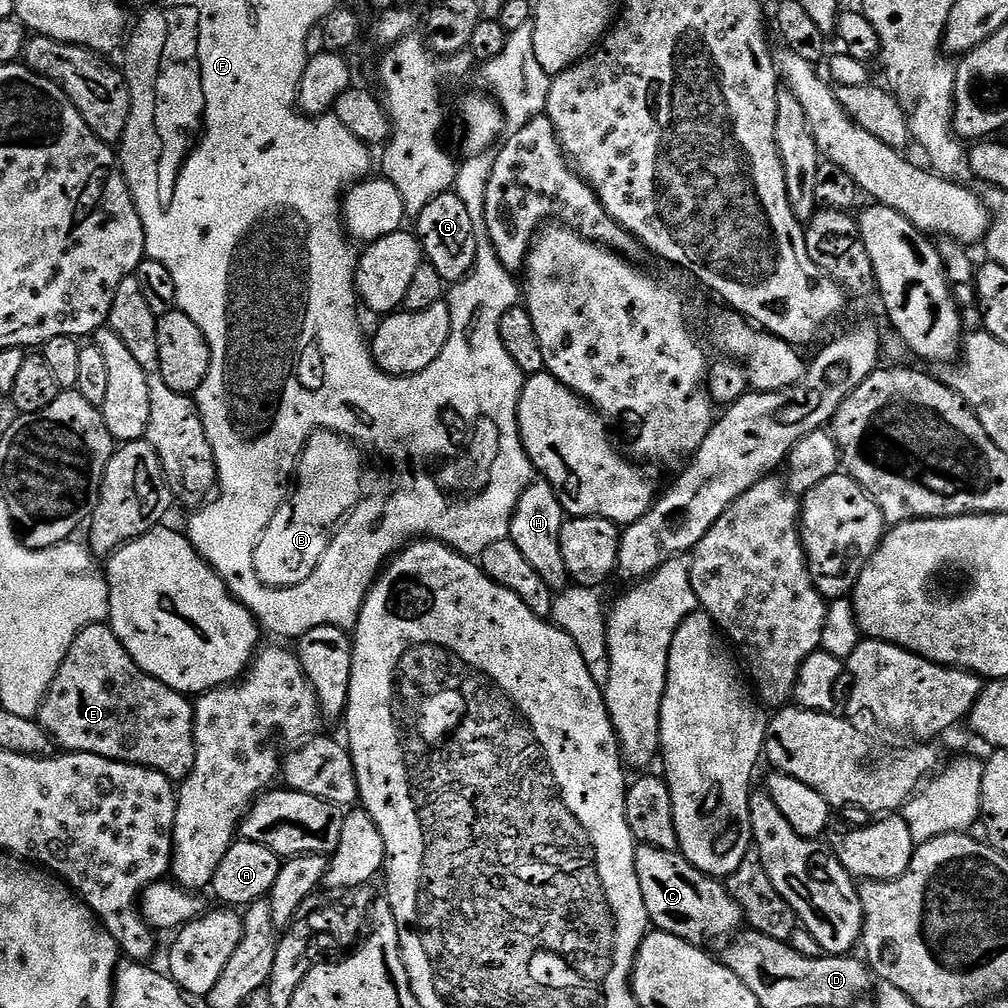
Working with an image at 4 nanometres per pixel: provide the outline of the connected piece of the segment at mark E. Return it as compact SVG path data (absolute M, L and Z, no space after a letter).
M107 623L91 624L74 638L50 690L44 696L38 722L60 744L65 753L85 752L123 764L137 764L158 770L167 780L183 782L190 775L196 757L196 739L192 721L193 701L182 692L158 682L130 658Z

